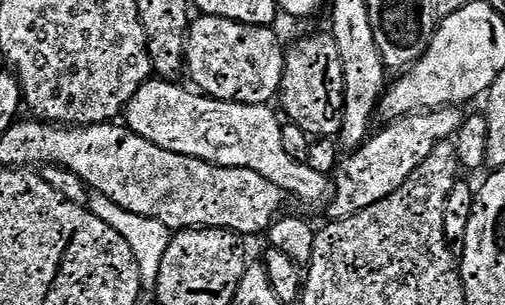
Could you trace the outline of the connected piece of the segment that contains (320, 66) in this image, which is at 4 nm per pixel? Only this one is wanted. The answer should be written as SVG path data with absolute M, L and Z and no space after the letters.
M332 35L309 36L298 44L288 45L279 101L292 123L313 138L336 137L344 126L344 96L343 62Z

